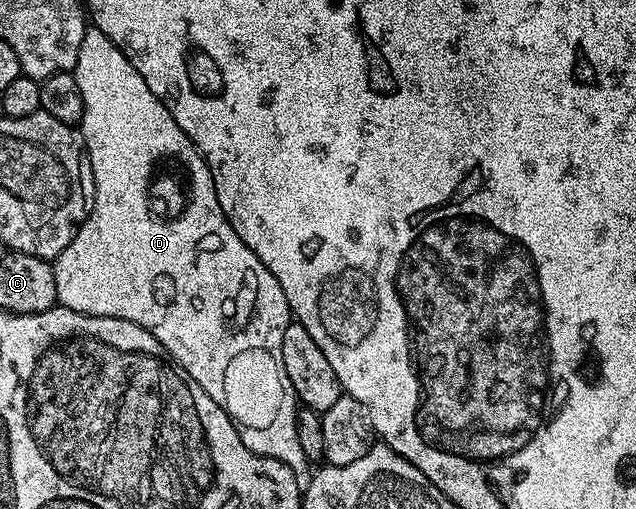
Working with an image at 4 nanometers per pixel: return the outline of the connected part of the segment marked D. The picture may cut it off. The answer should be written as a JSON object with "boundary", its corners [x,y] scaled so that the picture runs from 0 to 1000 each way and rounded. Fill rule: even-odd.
{"boundary":[[[145,53],[135,55],[131,69],[131,84],[124,84],[124,116],[121,130],[113,136],[113,147],[124,163],[124,179],[131,187],[131,234],[126,242],[127,271],[134,275],[134,295],[140,299],[143,336],[149,352],[149,391],[146,411],[140,417],[140,428],[124,446],[118,470],[105,477],[105,485],[82,515],[86,532],[86,572],[90,574],[90,599],[99,607],[110,607],[131,619],[145,623],[179,623],[181,627],[200,627],[219,642],[230,646],[266,692],[267,701],[281,719],[351,800],[351,807],[371,835],[376,847],[376,862],[388,870],[395,886],[401,886],[410,898],[439,902],[439,910],[451,910],[464,933],[464,941],[475,953],[484,953],[489,935],[489,908],[476,890],[475,872],[470,870],[470,847],[467,845],[467,809],[470,790],[464,760],[458,760],[458,745],[451,745],[451,729],[445,721],[445,650],[458,637],[458,617],[451,580],[445,580],[445,564],[439,564],[439,548],[407,517],[407,509],[369,462],[363,438],[355,434],[351,415],[344,407],[344,391],[338,383],[338,360],[332,352],[332,336],[325,320],[316,310],[316,301],[303,287],[300,273],[285,255],[281,242],[237,187],[237,171],[225,163],[225,147],[206,132],[200,108],[162,61]]]}

